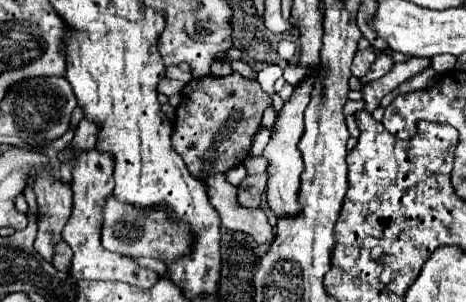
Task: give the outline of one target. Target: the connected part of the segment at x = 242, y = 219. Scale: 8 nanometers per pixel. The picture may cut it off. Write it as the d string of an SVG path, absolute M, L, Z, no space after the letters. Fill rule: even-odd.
M225 176L209 178L209 198L221 216L221 224L227 230L241 230L255 238L259 244L271 244L275 238L275 230L269 224L265 212L261 208L241 208L237 204L237 188L231 186Z

